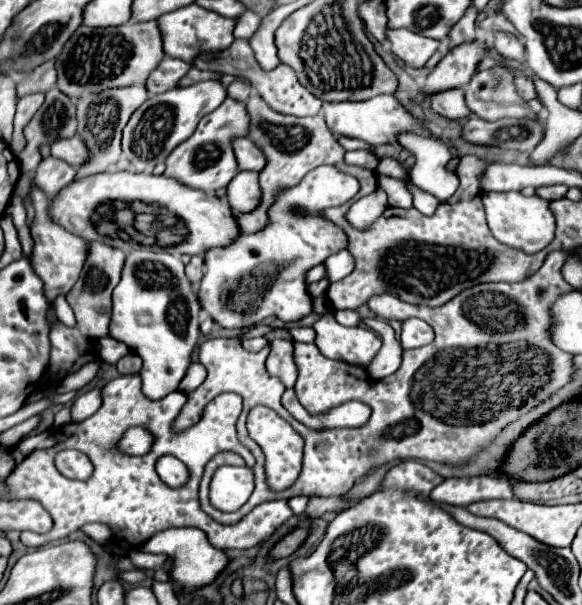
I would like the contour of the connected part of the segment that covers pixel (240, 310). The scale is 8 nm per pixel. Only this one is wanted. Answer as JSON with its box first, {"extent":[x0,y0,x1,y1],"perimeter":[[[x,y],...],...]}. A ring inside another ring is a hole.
{"extent":[201,166,359,330],"perimeter":[[[319,166],[311,170],[301,184],[277,196],[275,206],[269,210],[271,224],[267,228],[255,234],[241,234],[237,242],[227,248],[215,248],[211,254],[219,258],[223,284],[217,296],[205,296],[201,300],[211,318],[221,328],[245,330],[269,316],[277,316],[283,322],[297,322],[309,316],[313,312],[313,296],[307,292],[307,270],[347,248],[345,232],[321,220],[321,212],[323,208],[345,204],[357,192],[359,182],[353,176],[339,172],[335,166]],[[301,204],[309,204],[309,208]],[[295,208],[303,208],[305,214],[295,214]]]}

